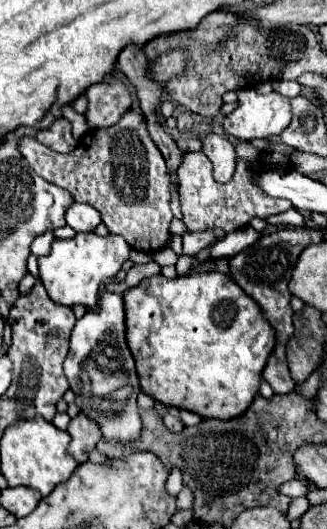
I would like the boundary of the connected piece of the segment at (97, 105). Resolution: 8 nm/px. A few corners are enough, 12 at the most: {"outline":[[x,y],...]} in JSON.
{"outline":[[125,83],[85,91],[89,129],[111,127],[131,107]]}

